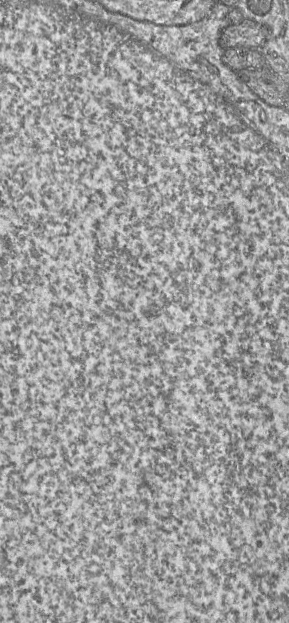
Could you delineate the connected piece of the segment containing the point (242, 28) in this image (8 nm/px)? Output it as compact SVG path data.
M243 19L241 23L227 26L221 33L219 44L223 49L244 47L260 49L268 37L265 26Z

